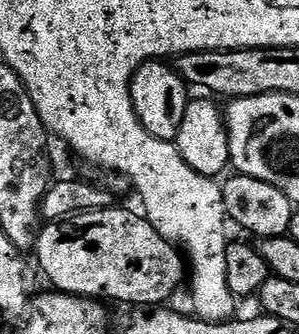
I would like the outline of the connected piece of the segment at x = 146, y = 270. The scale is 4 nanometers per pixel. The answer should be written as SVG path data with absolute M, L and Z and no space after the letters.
M114 206L94 212L80 212L68 220L46 223L37 233L35 249L46 278L53 283L50 285L56 291L98 302L118 300L121 304L153 304L149 306L161 306L169 302L165 300L172 298L185 272L187 276L187 268L181 265L182 253L170 241L164 240L160 231L144 215L141 216Z

